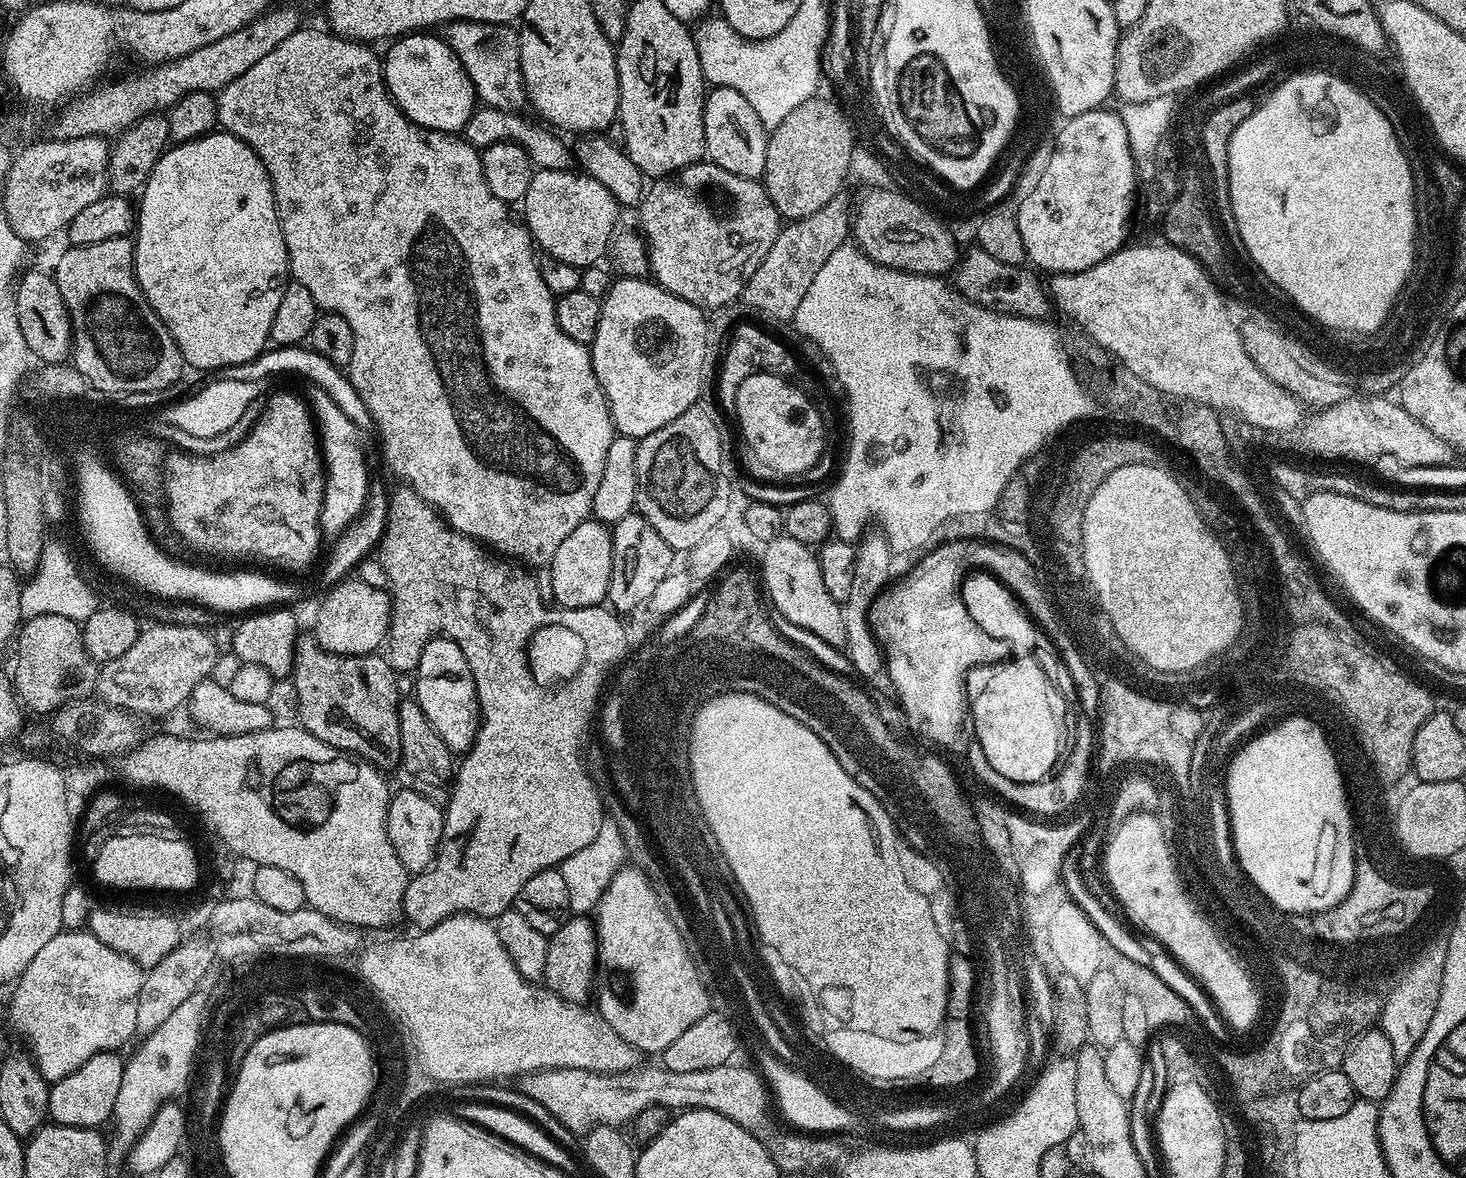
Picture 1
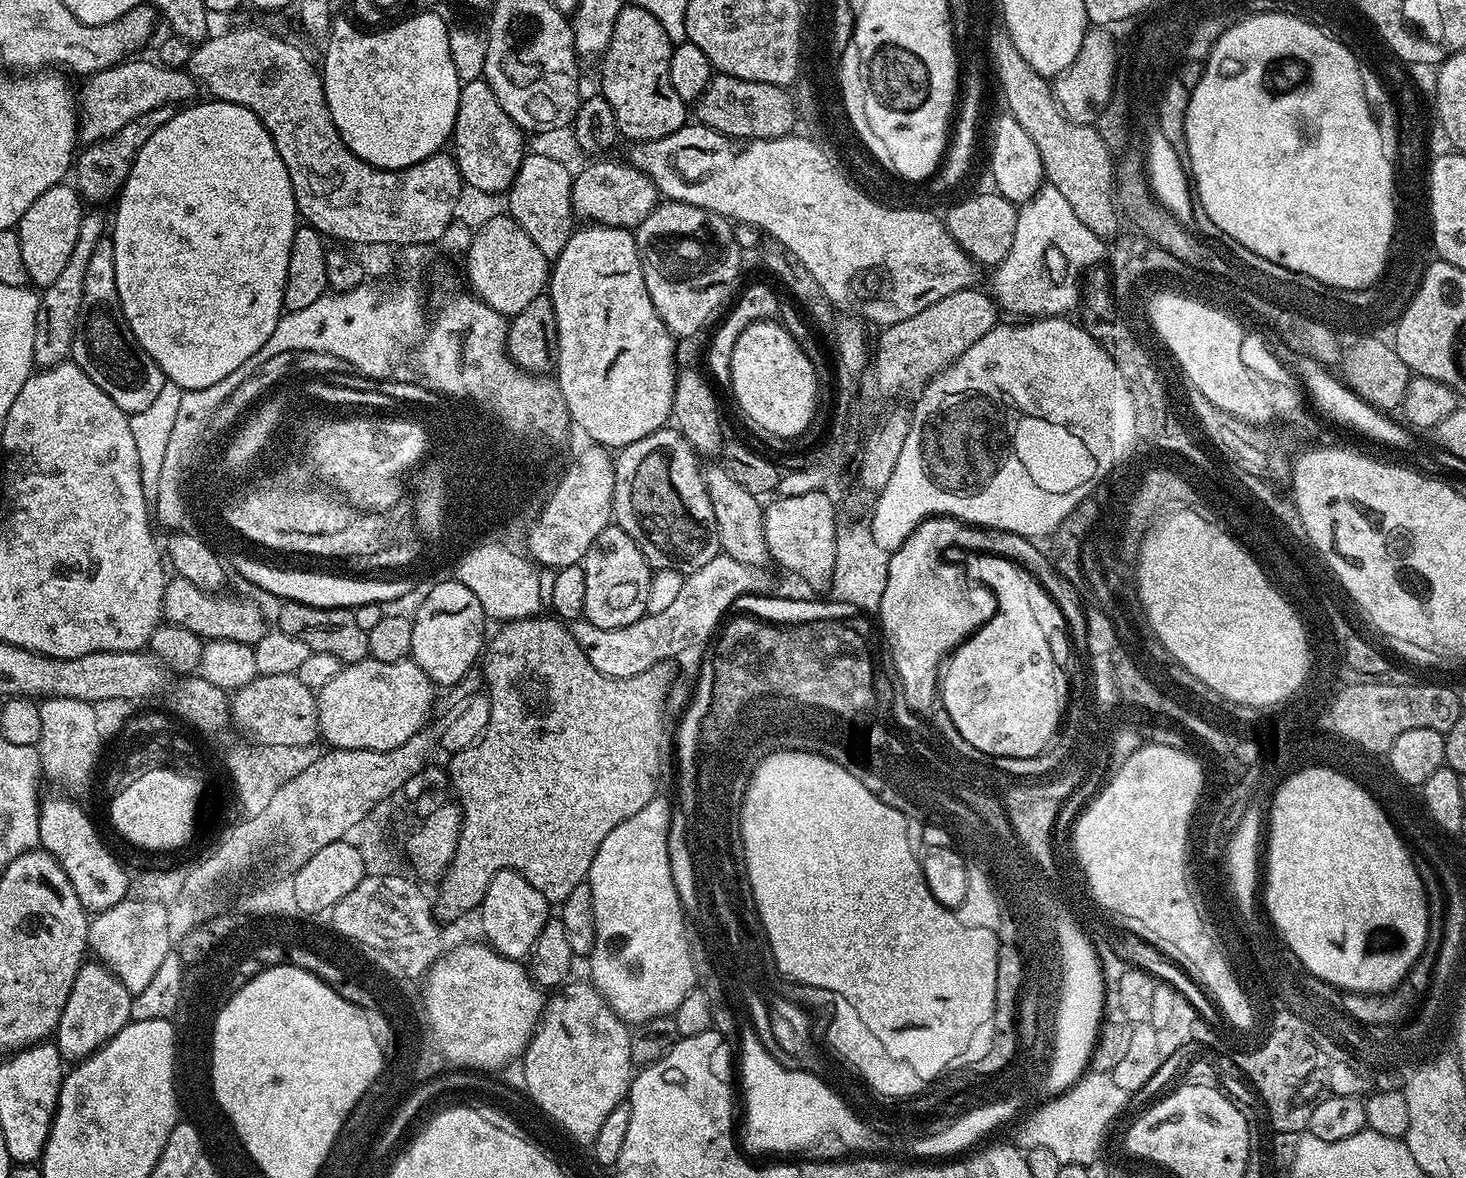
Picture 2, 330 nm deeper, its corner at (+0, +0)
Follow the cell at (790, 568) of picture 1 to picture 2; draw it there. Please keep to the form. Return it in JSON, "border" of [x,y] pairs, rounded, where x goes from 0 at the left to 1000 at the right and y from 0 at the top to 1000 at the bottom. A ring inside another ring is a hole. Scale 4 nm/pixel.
{"border":[[[494,396],[481,396],[480,402],[482,416],[487,430],[487,440],[492,469],[511,480],[522,481],[525,473],[521,452],[521,431],[518,428],[519,425],[517,421],[505,413]]]}

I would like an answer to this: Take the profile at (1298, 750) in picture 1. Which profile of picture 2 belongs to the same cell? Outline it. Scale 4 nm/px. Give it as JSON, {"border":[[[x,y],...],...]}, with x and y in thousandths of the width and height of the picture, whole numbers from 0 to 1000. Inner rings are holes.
{"border":[[[901,651],[889,652],[881,658],[877,658],[872,664],[873,670],[867,677],[870,682],[870,693],[864,704],[864,724],[866,737],[864,741],[864,764],[868,767],[869,777],[877,787],[876,793],[885,803],[885,812],[891,817],[892,822],[895,822],[896,827],[906,829],[907,834],[911,834],[914,840],[923,844],[942,844],[949,842],[954,838],[958,829],[965,821],[967,816],[972,811],[973,806],[969,800],[969,763],[967,752],[963,745],[962,732],[956,726],[954,715],[951,711],[944,711],[944,703],[939,703],[940,689],[933,689],[932,681],[928,679],[926,672],[922,672],[922,666],[918,665],[915,660],[908,660]]]}

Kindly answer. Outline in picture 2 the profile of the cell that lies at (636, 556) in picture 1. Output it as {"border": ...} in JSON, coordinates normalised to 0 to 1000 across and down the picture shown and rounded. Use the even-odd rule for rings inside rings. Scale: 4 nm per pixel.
{"border":[[[420,443],[415,445],[413,450],[411,450],[411,453],[408,453],[408,457],[405,457],[405,460],[402,460],[402,467],[400,467],[397,481],[400,487],[400,514],[398,525],[402,526],[403,530],[411,534],[430,531],[432,528],[440,525],[443,519],[441,518],[442,505],[445,503],[446,486],[437,464],[432,460],[432,457],[430,457],[427,450],[424,450]]]}

